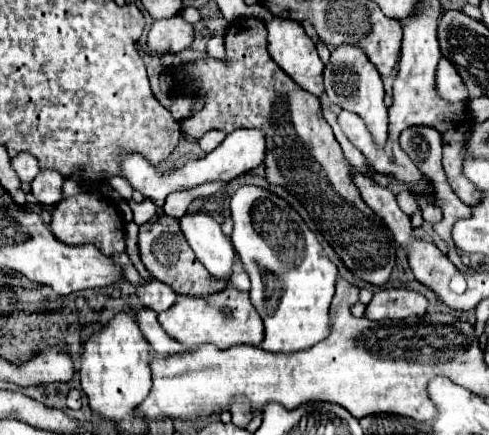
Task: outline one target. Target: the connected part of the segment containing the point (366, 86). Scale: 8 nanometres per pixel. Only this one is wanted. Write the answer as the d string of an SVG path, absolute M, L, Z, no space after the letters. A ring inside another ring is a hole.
M341 46L339 50L331 52L331 60L325 66L325 92L333 104L357 114L365 122L367 130L373 136L373 144L377 148L385 146L387 106L383 104L383 82L375 66L369 62L369 58L361 50L355 50L353 46Z

